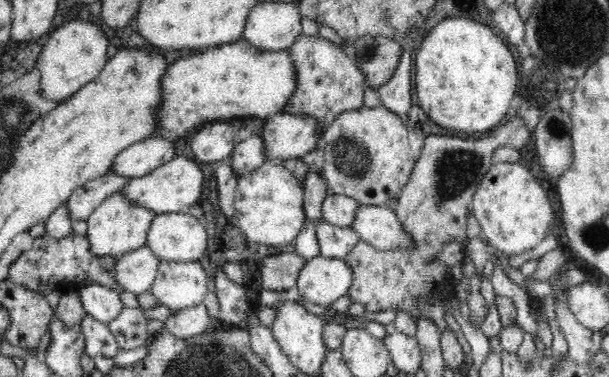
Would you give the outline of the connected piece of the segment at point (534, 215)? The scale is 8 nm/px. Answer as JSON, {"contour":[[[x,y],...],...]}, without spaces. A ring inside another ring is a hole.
{"contour":[[[518,161],[492,164],[475,191],[470,208],[480,224],[481,234],[505,257],[534,249],[546,234],[550,233],[549,227],[553,225],[554,209],[552,209],[548,194],[542,188],[540,180],[536,179],[528,168],[519,164]]]}

